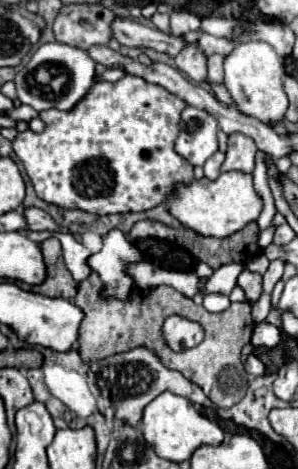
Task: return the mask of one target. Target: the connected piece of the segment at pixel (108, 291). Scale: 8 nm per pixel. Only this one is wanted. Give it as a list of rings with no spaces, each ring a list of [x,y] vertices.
[[[111,230],[103,238],[101,252],[89,258],[89,266],[101,276],[105,296],[127,300],[135,288],[135,282],[125,274],[125,266],[139,260],[143,260],[141,252],[125,238],[125,234],[121,230]]]

